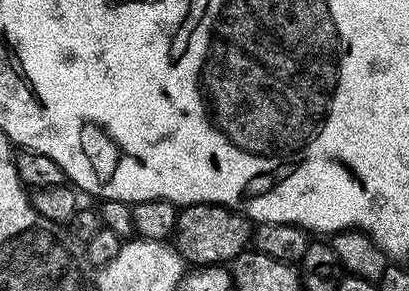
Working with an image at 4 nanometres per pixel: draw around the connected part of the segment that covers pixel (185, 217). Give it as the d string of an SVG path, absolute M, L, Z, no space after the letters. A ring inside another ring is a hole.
M188 204L180 211L175 223L173 244L188 265L223 266L248 251L252 240L252 221L248 220L242 212L224 208L222 204Z

